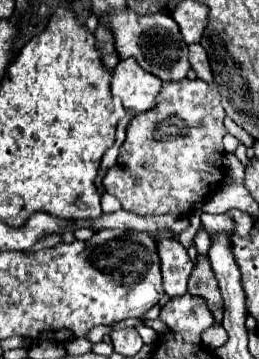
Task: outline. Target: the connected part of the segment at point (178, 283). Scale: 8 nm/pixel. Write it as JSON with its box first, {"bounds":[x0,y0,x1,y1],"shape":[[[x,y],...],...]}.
{"bounds":[157,239,193,297],"shape":[[[177,239],[157,241],[157,251],[161,259],[163,289],[169,297],[181,297],[187,293],[187,281],[193,271],[193,263],[185,247]]]}

